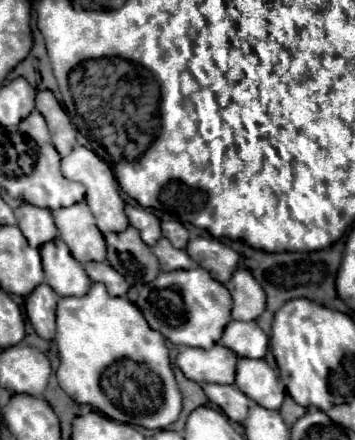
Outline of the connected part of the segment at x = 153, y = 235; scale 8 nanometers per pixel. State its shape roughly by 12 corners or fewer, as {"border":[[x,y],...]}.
{"border":[[126,206],[130,224],[142,240],[154,246],[160,238],[160,220],[144,210]]}

